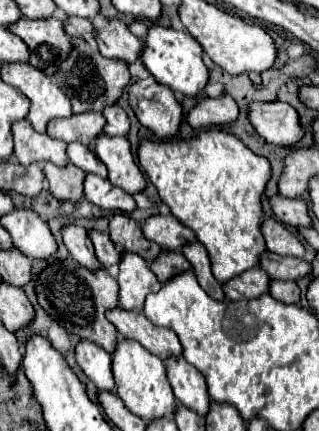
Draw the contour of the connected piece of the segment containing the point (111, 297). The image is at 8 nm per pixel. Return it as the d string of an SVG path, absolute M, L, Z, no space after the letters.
M54 260L36 278L38 304L50 314L52 320L62 324L66 332L100 344L106 352L114 352L116 328L106 320L104 312L118 306L118 282L104 270L88 270L76 260Z

